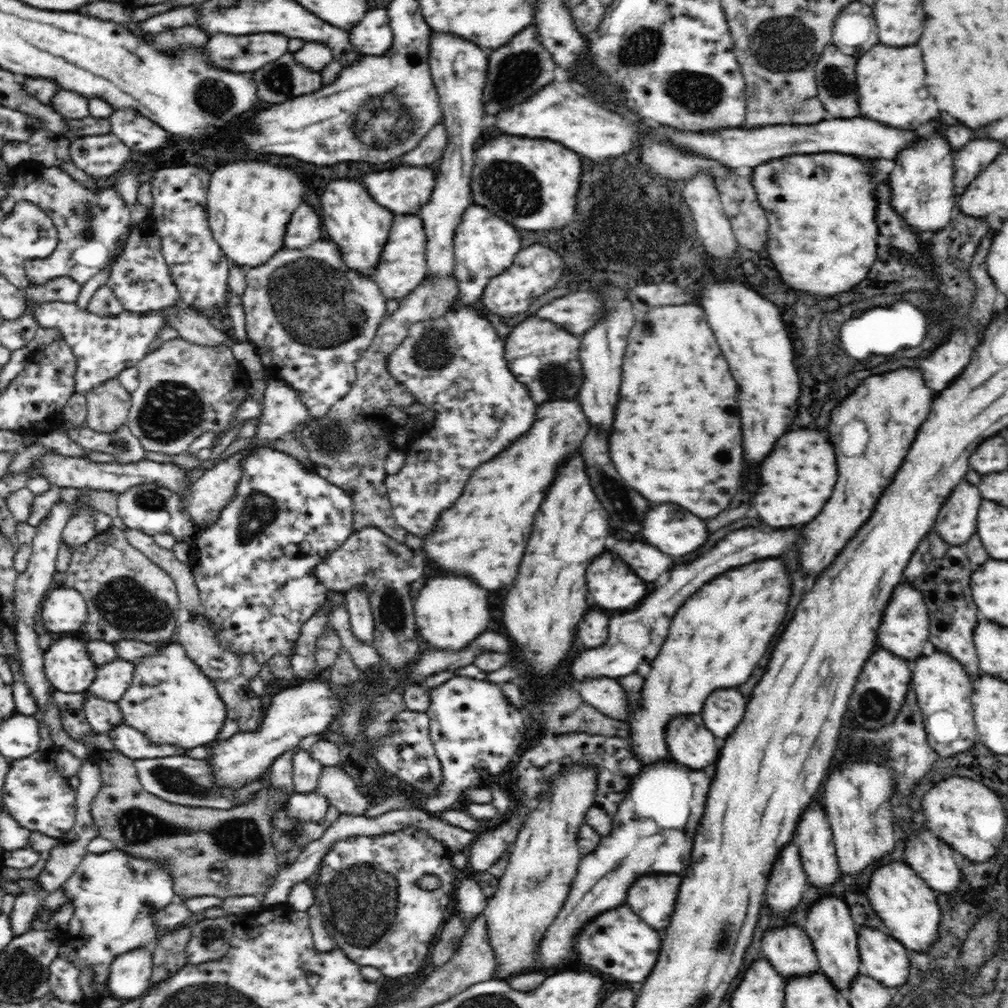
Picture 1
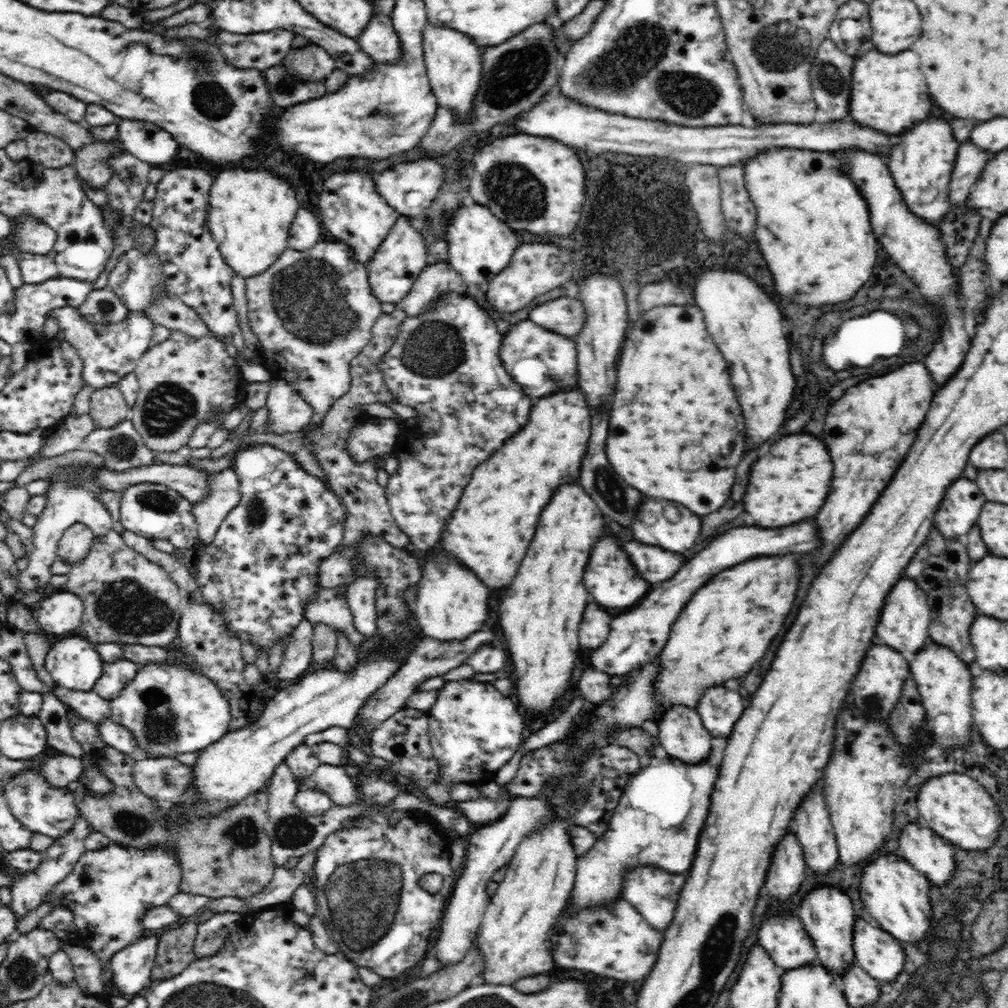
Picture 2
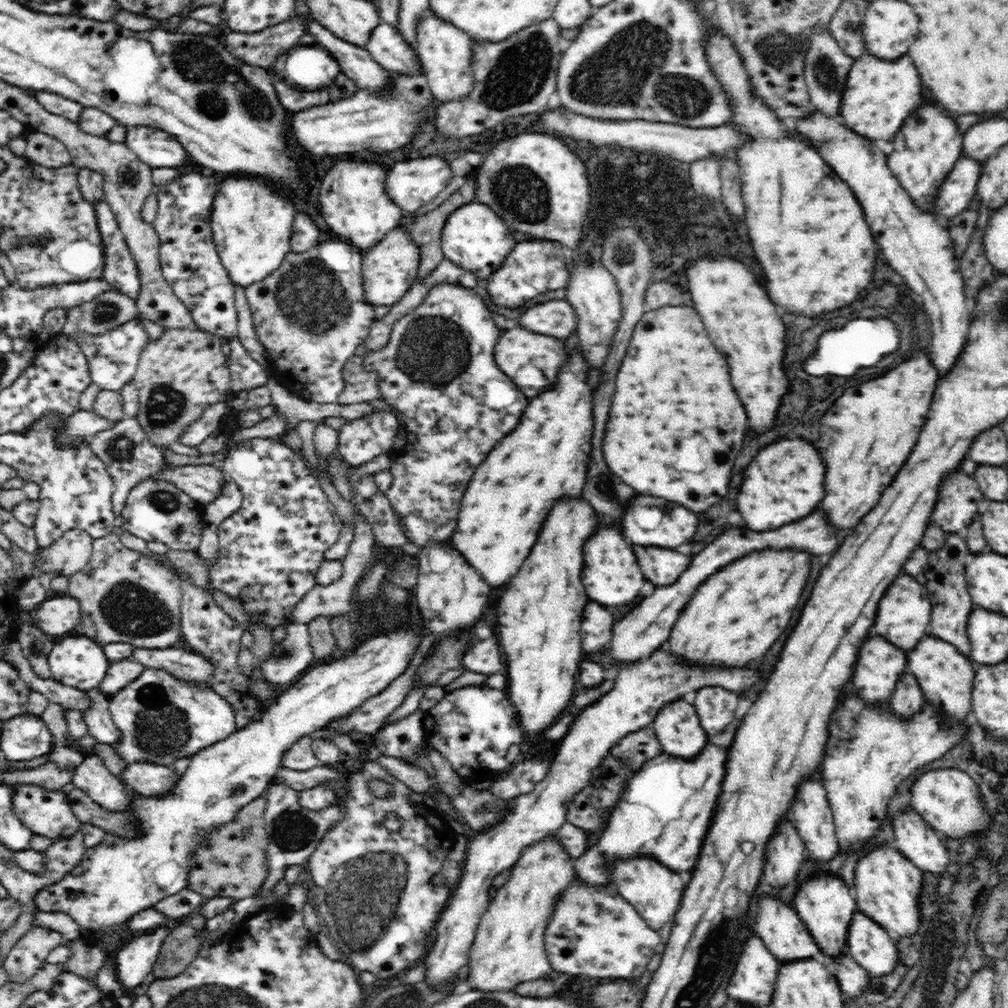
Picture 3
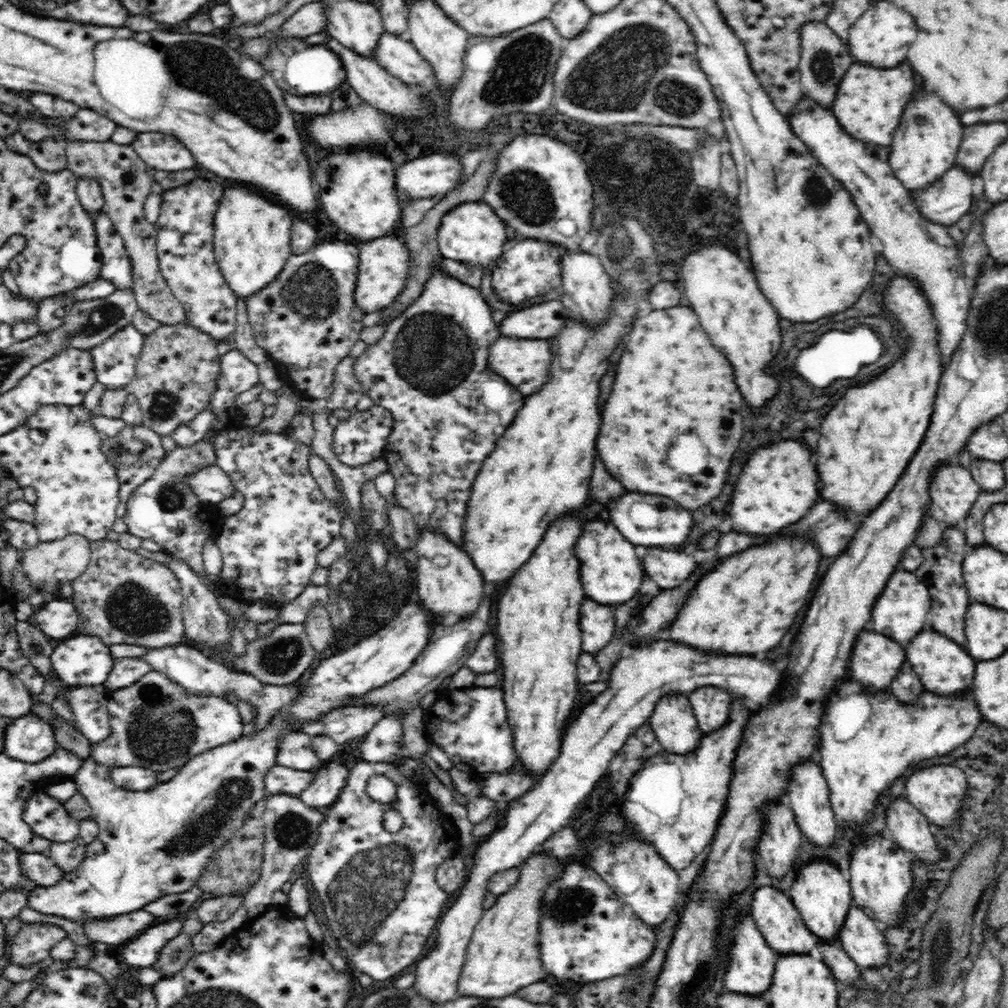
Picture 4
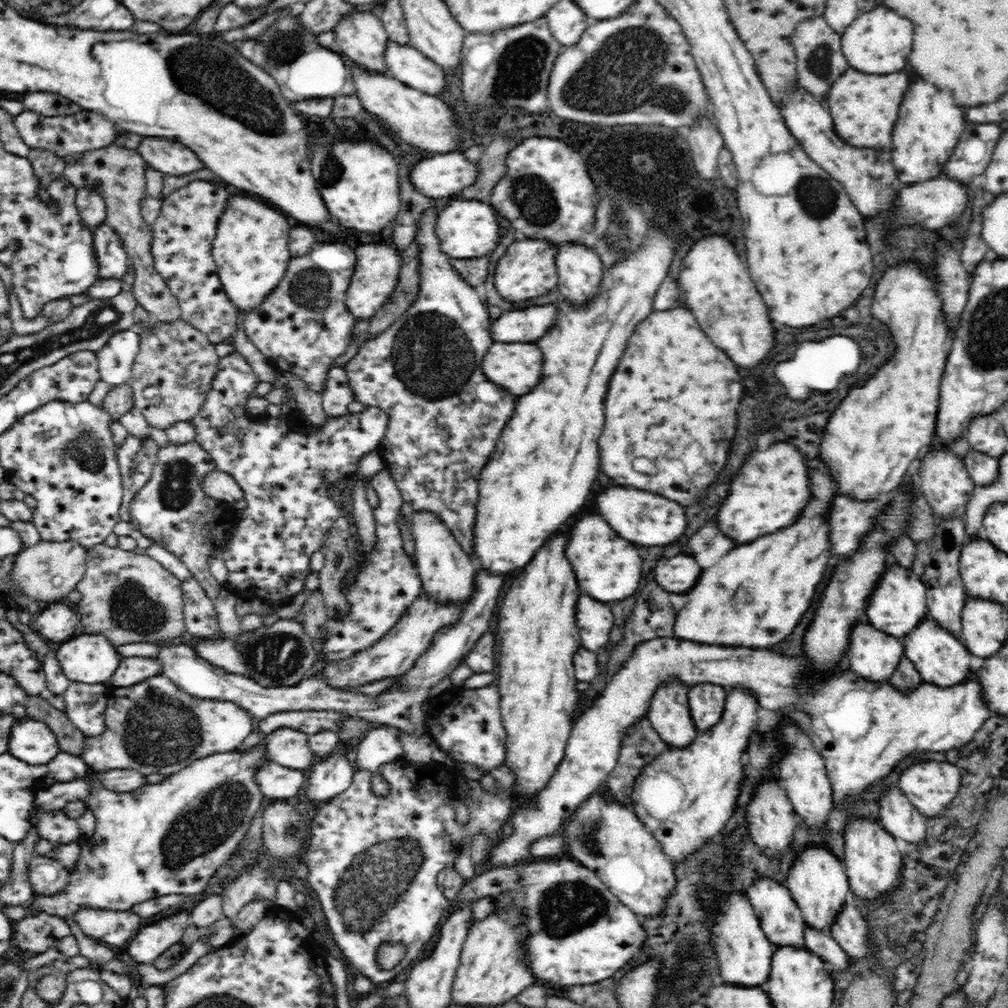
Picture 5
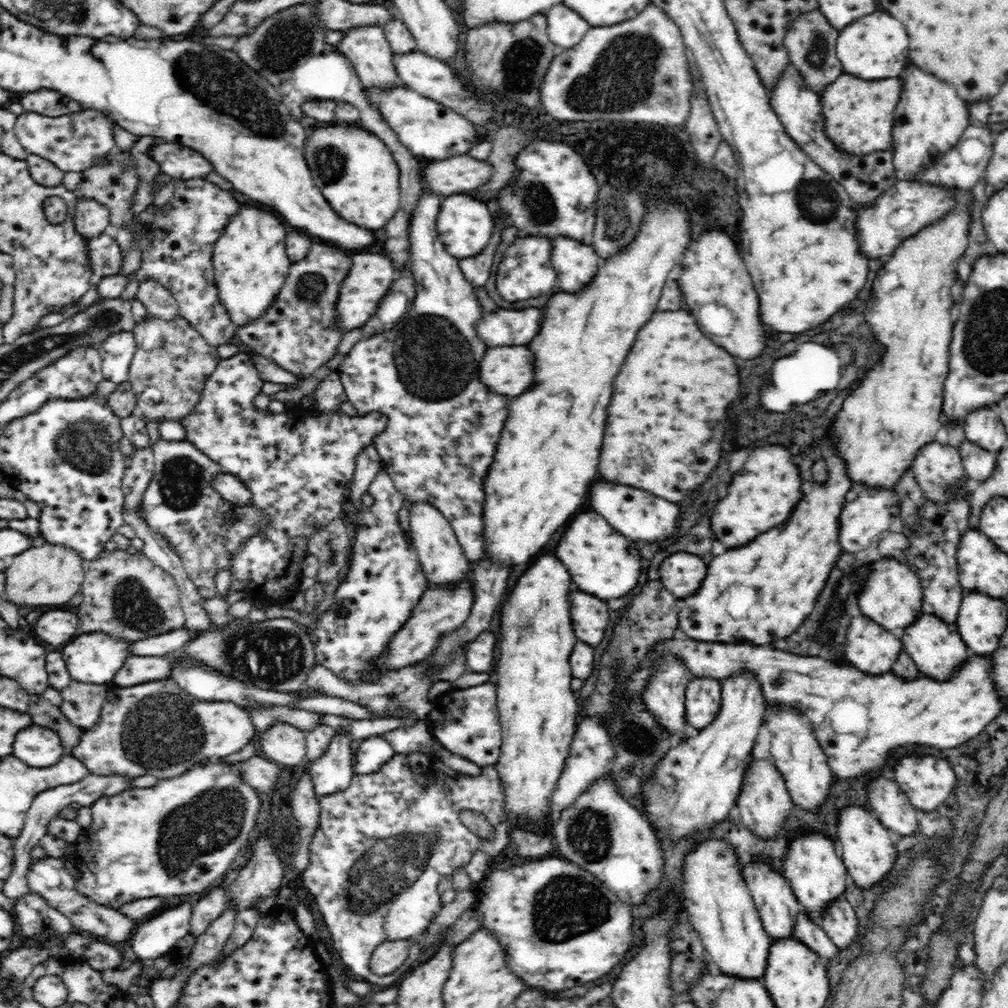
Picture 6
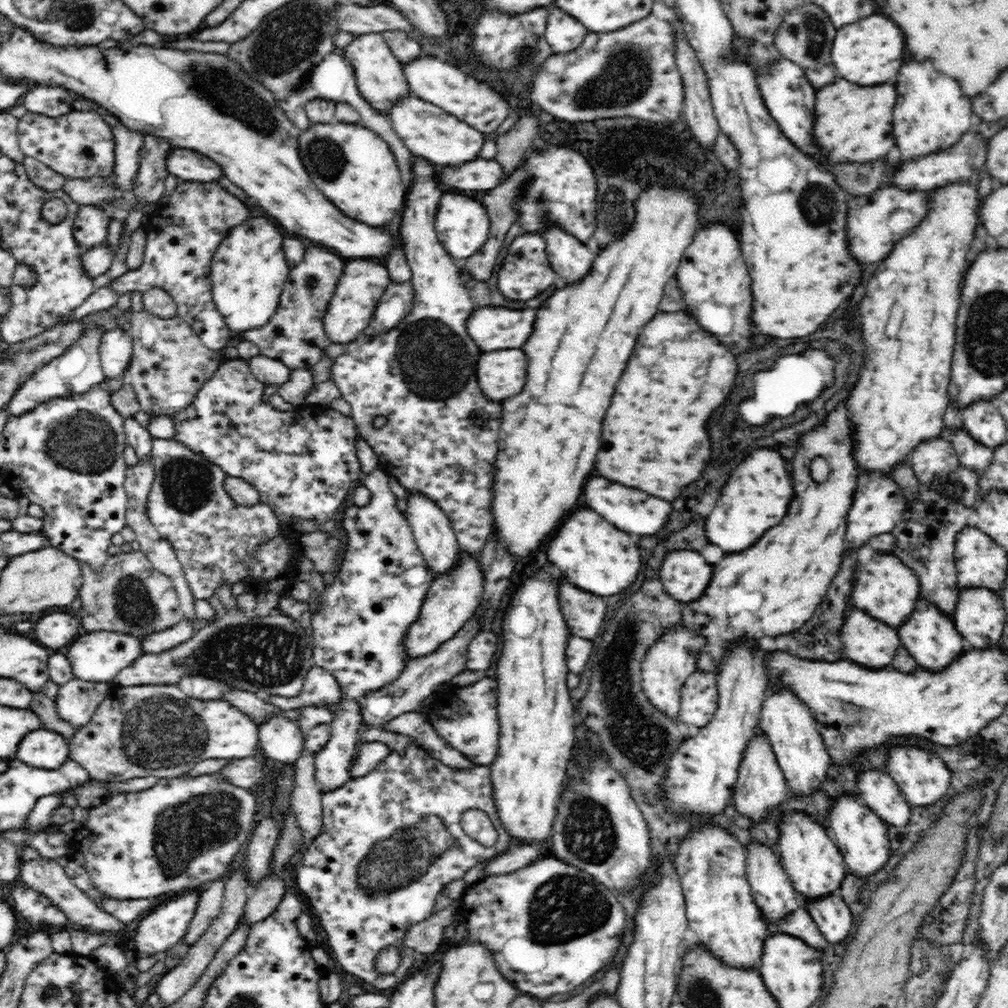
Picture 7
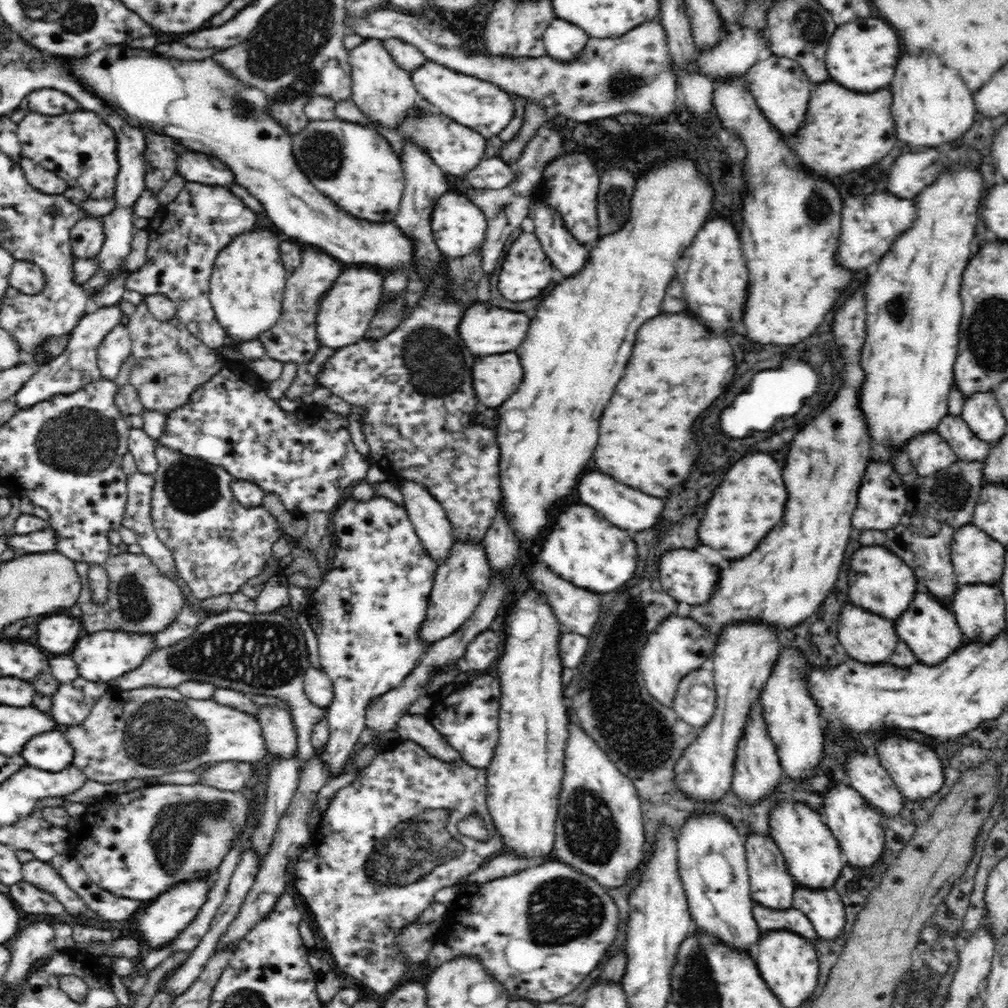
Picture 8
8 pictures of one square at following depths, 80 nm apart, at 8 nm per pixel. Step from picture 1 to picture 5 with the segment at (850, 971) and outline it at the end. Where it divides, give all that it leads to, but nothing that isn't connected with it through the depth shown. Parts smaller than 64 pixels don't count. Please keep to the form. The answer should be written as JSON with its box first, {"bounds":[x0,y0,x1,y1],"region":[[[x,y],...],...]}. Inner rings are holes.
{"bounds":[783,842,851,930],"region":[[[812,842],[800,848],[783,883],[800,907],[805,922],[818,930],[834,924],[835,917],[847,902],[845,899],[851,891],[842,860],[824,843]]]}

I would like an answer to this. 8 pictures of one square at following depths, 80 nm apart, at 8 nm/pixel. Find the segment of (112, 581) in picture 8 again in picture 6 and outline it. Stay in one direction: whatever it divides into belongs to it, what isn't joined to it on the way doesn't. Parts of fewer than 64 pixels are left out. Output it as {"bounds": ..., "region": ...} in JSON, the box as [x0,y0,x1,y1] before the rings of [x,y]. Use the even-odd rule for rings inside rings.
{"bounds":[78,549,185,643],"region":[[[104,549],[99,558],[83,561],[84,580],[80,587],[83,601],[78,606],[78,634],[107,633],[134,643],[185,626],[185,615],[174,577],[154,565],[141,551],[129,554]]]}

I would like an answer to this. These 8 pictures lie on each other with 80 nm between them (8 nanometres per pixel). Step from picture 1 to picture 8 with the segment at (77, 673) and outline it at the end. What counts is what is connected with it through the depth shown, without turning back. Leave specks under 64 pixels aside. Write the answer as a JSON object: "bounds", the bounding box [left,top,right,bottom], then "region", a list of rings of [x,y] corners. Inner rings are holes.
{"bounds":[70,630,156,685],"region":[[[120,630],[90,633],[81,638],[70,653],[71,658],[80,669],[80,677],[92,682],[102,682],[112,685],[116,678],[124,676],[126,672],[136,670],[132,666],[140,666],[148,654],[152,654],[156,647],[156,638],[150,634],[128,633]]]}

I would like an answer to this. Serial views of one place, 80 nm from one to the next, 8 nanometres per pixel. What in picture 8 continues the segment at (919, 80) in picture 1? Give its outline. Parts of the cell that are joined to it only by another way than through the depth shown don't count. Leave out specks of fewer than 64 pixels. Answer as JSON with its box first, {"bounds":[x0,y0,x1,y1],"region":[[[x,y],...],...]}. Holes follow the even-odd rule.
{"bounds":[781,82,896,178],"region":[[[828,82],[828,84],[820,84],[820,86],[812,86],[812,114],[808,114],[808,126],[804,126],[804,134],[800,134],[800,142],[792,142],[796,140],[794,135],[781,134],[782,142],[788,142],[788,146],[792,146],[792,150],[796,150],[796,154],[800,154],[800,158],[804,158],[804,166],[816,166],[816,170],[820,170],[820,174],[824,174],[824,178],[838,178],[848,174],[848,170],[860,170],[866,168],[870,164],[880,162],[882,158],[890,154],[890,150],[896,146],[896,130],[894,130],[894,122],[892,122],[892,114],[890,114],[890,106],[892,106],[892,94],[890,90],[878,90],[874,94],[858,94],[852,90],[846,90],[846,87]]]}

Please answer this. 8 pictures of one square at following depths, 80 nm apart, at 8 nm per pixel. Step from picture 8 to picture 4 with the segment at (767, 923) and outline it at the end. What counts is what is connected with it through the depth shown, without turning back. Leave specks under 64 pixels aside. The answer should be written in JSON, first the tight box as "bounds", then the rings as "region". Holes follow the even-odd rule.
{"bounds":[808,939,858,984],"region":[[[818,939],[815,946],[808,950],[808,954],[816,956],[826,963],[840,982],[850,984],[850,982],[858,980],[858,967],[848,957],[848,953],[843,947],[837,945],[837,942],[823,942]]]}

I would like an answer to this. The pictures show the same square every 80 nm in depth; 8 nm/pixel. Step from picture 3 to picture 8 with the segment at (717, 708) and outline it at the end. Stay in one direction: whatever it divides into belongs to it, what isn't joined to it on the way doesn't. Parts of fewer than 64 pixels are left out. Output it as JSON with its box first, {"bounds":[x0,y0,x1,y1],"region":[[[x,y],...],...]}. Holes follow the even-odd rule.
{"bounds":[672,667,716,727],"region":[[[700,667],[689,673],[676,689],[672,708],[689,725],[704,727],[716,710],[713,672]]]}

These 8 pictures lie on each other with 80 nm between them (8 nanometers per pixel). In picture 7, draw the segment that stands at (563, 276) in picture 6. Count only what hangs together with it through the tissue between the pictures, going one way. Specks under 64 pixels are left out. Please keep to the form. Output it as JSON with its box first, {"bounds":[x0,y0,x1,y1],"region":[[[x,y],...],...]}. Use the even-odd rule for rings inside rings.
{"bounds":[542,228,594,284],"region":[[[546,228],[542,235],[547,243],[547,257],[552,268],[562,274],[568,284],[578,282],[588,274],[594,254],[582,242],[558,228]]]}

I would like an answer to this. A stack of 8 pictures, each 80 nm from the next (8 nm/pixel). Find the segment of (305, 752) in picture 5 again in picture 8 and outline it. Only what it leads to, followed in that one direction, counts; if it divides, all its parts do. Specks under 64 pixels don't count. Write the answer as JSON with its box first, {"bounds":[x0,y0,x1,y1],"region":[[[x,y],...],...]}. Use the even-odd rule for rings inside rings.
{"bounds":[258,704,297,757],"region":[[[282,704],[258,706],[259,720],[269,755],[290,757],[297,751],[297,732],[290,712]]]}

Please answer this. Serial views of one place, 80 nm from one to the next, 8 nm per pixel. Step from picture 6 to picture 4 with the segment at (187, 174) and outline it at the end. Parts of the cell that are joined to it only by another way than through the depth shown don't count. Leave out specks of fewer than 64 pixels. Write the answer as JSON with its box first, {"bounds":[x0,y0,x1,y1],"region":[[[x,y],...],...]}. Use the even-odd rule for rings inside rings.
{"bounds":[132,131,198,172],"region":[[[144,131],[136,135],[132,148],[152,171],[179,172],[198,167],[190,150],[168,134]]]}

